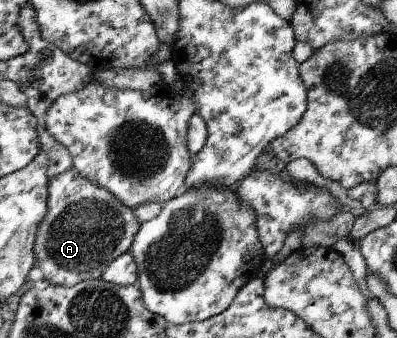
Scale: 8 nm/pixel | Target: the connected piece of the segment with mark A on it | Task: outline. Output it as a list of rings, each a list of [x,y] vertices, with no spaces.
[[[73,167],[60,172],[55,176],[48,177],[48,213],[38,225],[34,249],[35,267],[42,271],[43,279],[48,280],[55,286],[76,285],[82,280],[91,280],[100,277],[107,265],[121,253],[132,247],[133,237],[136,235],[141,224],[135,218],[134,209],[119,202],[117,198],[97,186],[85,177],[74,171]]]

